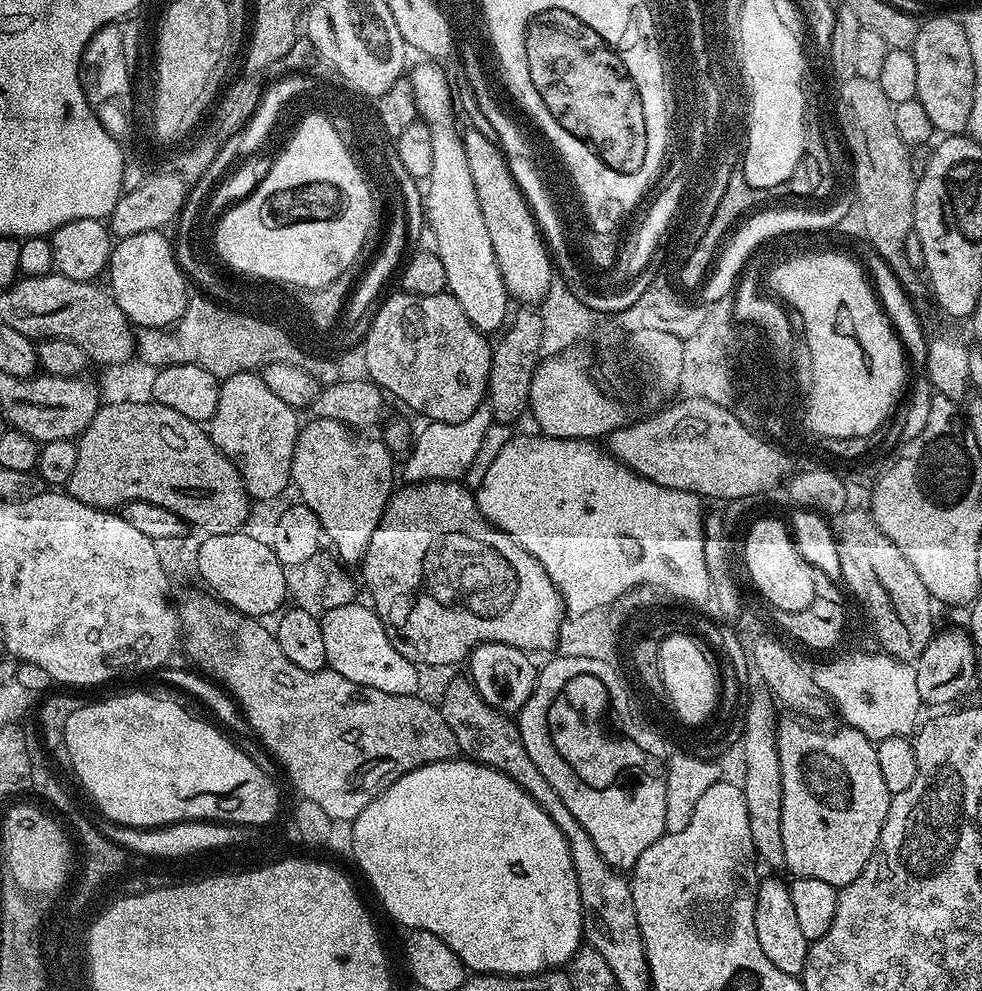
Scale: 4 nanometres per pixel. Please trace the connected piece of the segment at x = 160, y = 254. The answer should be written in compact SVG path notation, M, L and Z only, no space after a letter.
M136 230L133 236L128 236L124 241L117 243L112 249L112 256L108 260L106 277L112 283L110 294L115 298L116 305L128 315L129 321L140 328L166 328L173 324L186 310L190 299L188 292L189 277L177 260L176 249L173 241L167 240L160 230Z

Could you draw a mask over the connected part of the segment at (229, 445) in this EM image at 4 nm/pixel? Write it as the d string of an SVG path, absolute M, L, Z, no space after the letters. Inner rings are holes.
M250 371L223 377L218 410L210 421L210 435L214 446L234 462L253 501L272 500L289 490L296 440L302 427L296 416L297 409L282 402L282 398L266 386L263 375Z

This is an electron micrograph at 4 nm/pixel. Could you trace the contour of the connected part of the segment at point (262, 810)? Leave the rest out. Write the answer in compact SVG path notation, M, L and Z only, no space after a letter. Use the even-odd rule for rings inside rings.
M128 692L125 696L112 696L109 700L100 700L97 704L81 703L70 718L66 718L66 730L64 731L63 751L68 751L68 760L76 771L75 779L78 784L88 784L92 792L96 792L96 800L112 812L112 816L120 816L120 820L128 820L132 824L160 823L160 820L176 820L176 816L232 816L232 825L255 826L259 820L268 820L268 816L274 816L274 810L282 808L282 802L274 795L274 788L278 785L267 771L264 771L235 744L215 723L207 719L199 720L191 716L176 700L163 700L160 696L151 696L148 692Z

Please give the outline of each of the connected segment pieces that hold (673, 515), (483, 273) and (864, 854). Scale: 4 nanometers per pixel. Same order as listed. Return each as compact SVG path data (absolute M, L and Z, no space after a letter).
M520 436L509 444L500 448L500 453L488 464L484 477L480 480L480 489L475 489L476 504L485 518L497 528L501 528L506 535L514 538L522 550L526 550L539 562L546 574L556 583L560 596L564 599L564 606L569 617L575 617L592 610L594 605L610 601L616 593L623 592L629 584L636 584L637 581L651 581L653 584L663 585L671 589L677 596L702 597L704 591L709 589L710 581L705 575L704 560L701 559L701 543L704 538L704 518L706 508L703 508L701 497L693 492L674 490L666 486L658 486L646 478L639 476L637 472L631 472L624 464L620 464L607 451L599 452L595 443L586 440L557 440L555 436Z
M420 63L424 64L413 71L411 69L410 79L417 117L432 132L432 158L426 181L428 192L426 188L423 197L426 224L430 230L432 227L432 236L436 239L434 251L442 262L442 270L446 270L447 291L452 293L458 306L466 310L466 318L470 318L477 330L485 334L499 333L509 319L510 297L494 252L494 242L490 242L490 230L486 230L486 218L482 218L474 178L470 178L470 162L466 162L464 141L458 128L456 132L452 125L452 92L439 63Z
M780 720L776 729L776 753L780 759L780 773L782 774L782 850L787 871L792 871L793 877L805 876L806 878L818 878L818 882L830 882L837 890L845 884L854 882L862 874L862 870L870 862L880 846L882 826L886 822L888 807L892 801L893 793L886 790L886 781L882 778L882 770L878 767L878 754L876 744L869 740L866 734L849 726L841 726L833 732L823 732L820 728L811 728L800 720Z

